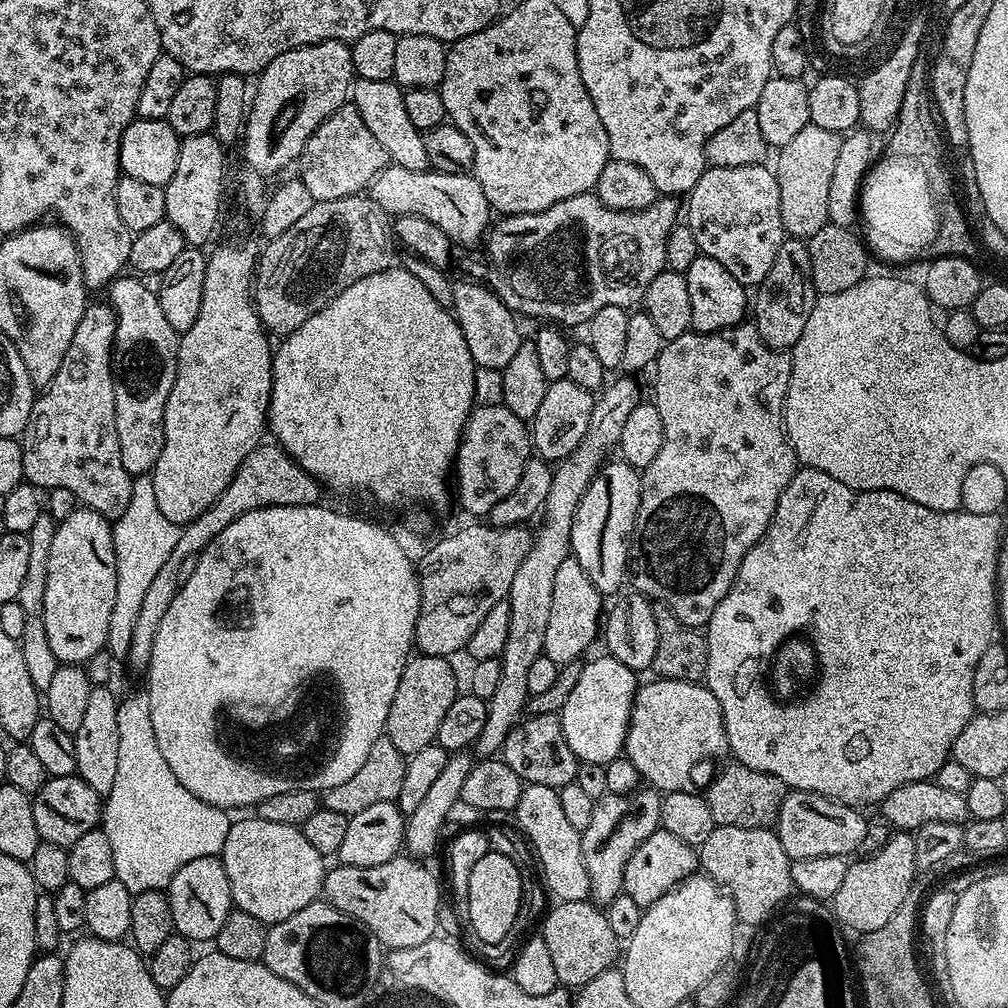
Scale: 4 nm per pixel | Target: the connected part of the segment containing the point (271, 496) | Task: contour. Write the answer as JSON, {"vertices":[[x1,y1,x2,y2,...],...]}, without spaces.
{"vertices":[[261,442,242,460,242,465,235,471,234,478,226,490,217,498,210,510,206,510,198,519,194,519,180,531,178,543,173,553,166,560,161,570,158,570,149,589,141,609,138,610,138,619,134,622,134,635,130,637,130,650,127,659,132,660,132,668,140,674,147,673,150,658,154,650,154,638,158,634,158,626,162,626,162,618,171,602,179,592,181,583,178,581,178,571,184,558,190,555,199,555,215,536,222,532,234,519,240,518,250,510,269,508,270,506,302,506,303,504,319,504,322,497,320,485,309,472,302,470,290,454,275,442]]}

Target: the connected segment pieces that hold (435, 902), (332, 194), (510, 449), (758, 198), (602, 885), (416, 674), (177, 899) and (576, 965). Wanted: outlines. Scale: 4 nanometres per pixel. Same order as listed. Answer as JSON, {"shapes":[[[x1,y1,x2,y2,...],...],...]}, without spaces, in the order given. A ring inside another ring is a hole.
{"shapes":[[[407,854,390,858,390,862,382,862,382,866,337,863,336,868,329,867,325,871,322,896,330,906,342,910,342,914,350,914,350,918,369,928,385,949,422,946,422,942,437,935,436,919,440,916,440,884,436,881,435,874,424,864,427,863]],[[346,102,307,140,296,168,300,170,298,178,310,191,314,202,334,201,335,198,363,193,389,162,389,155,379,145,378,138,367,129,357,108]],[[505,404,484,405,473,407,464,427,464,433,460,439,460,445,456,451,454,461,454,500,460,503,464,512,469,512,469,517,484,518,506,494,514,491,518,486,518,478,522,478,522,470,526,470,528,461,533,459,532,433,529,425,518,414,514,414]],[[767,163,721,168,708,166,705,167,702,178,698,178,691,192,687,193,687,200,686,223,693,231,699,251,714,258,714,262,722,262,722,266,726,266,726,270,730,270,730,274,734,274,734,278,738,278,740,284,759,286,766,278,766,274,770,274,770,266,774,266,774,258,778,258,778,250,786,239,775,171]],[[640,786,635,792,609,792,596,801,590,823,580,834,580,845,586,874,590,874,590,896,597,905,608,905,624,890,624,871,626,862,630,862,630,854,634,854,640,843,660,827,661,799,657,789]],[[416,654,406,662,402,678,398,678,398,690,394,690,394,702,390,702,386,735,405,758,435,741,442,717,450,710,450,702,456,700,458,689,452,663,442,656]],[[220,856,194,858,194,862,186,862,186,866,182,866,182,870,178,870,169,882,166,895,175,931,193,942,215,941,218,930,222,930,222,922,226,922,228,915,234,911,230,878,226,878,224,861]],[[591,899,578,902,565,900,553,903,542,920,542,935,546,947,550,949,550,959,554,962,554,974,558,974,560,984,568,990,578,990,590,978,598,978,606,969,617,963,622,952,622,942,610,930,606,922,604,908]]]}

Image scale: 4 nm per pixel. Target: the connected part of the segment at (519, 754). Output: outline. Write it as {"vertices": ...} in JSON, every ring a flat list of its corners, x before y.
{"vertices":[[557,713,529,715,521,719,516,727,506,734,506,742,502,749,502,758,514,774,525,784,550,786,559,790,562,786,573,783,576,779,578,763,574,750,566,742,566,734,562,730,562,722]]}

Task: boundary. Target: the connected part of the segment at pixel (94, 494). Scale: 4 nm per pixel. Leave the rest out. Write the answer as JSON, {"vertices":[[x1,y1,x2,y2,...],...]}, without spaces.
{"vertices":[[104,302,89,303,82,314,82,322,78,322,78,330,74,330,70,350,66,350,66,358,62,358,62,366,58,366,58,374,54,374,52,383,33,399,32,413,22,433,24,480,41,490,56,487,70,490,83,507,102,514,110,522,126,514,134,479,126,466,122,466,122,454,118,450,118,430,114,426,116,377,112,371,112,347,115,333,116,313,111,307]]}

